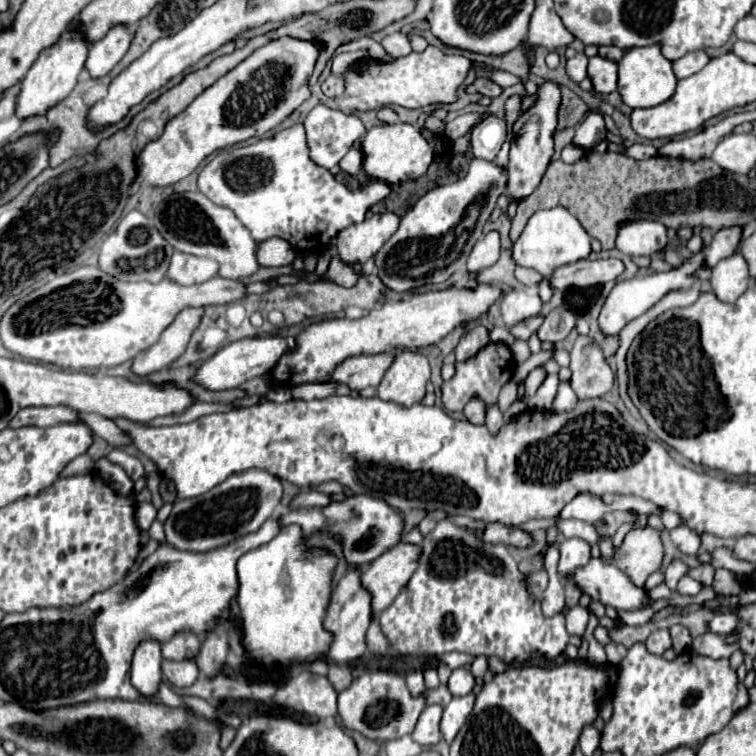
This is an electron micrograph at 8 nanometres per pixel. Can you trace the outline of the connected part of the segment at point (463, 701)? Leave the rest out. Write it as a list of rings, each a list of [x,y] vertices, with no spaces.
[[[467,694],[467,696],[461,696],[461,698],[453,698],[453,700],[445,706],[439,728],[441,728],[443,740],[445,740],[447,744],[453,742],[453,738],[455,738],[457,732],[459,732],[459,728],[463,726],[463,722],[467,720],[467,716],[471,714],[473,702],[475,702],[475,694]]]

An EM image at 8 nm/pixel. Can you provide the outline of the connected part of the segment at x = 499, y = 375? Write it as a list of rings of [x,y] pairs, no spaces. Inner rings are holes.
[[[489,342],[473,358],[465,362],[455,362],[455,376],[441,384],[441,400],[443,400],[445,412],[463,412],[465,404],[471,398],[479,398],[485,404],[485,408],[495,406],[499,390],[511,380],[513,372],[515,372],[515,360],[511,356],[509,346]]]

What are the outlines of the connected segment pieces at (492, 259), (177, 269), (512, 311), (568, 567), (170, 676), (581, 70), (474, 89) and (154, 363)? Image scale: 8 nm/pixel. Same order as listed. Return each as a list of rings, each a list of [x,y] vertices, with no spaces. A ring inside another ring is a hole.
[[[489,232],[485,234],[485,238],[481,238],[475,248],[471,250],[471,256],[467,260],[467,268],[469,272],[481,272],[485,268],[489,268],[491,264],[495,264],[499,260],[499,252],[501,252],[501,244],[499,244],[499,234],[497,232]]]
[[[175,252],[167,270],[167,278],[177,284],[191,286],[211,280],[219,270],[219,264],[211,258],[199,258],[185,252]]]
[[[525,288],[511,290],[501,300],[501,316],[503,316],[505,326],[511,328],[521,320],[537,316],[541,312],[541,304],[543,302],[535,290],[525,290]]]
[[[569,538],[559,544],[561,550],[561,560],[559,560],[559,574],[567,576],[575,568],[587,564],[591,560],[591,546],[589,542],[581,538]]]
[[[163,660],[161,670],[163,670],[163,676],[167,678],[167,682],[177,688],[191,686],[199,676],[199,668],[193,660],[181,660],[181,662]]]
[[[575,54],[573,58],[567,60],[565,70],[567,70],[567,76],[573,82],[581,82],[583,78],[587,78],[587,56],[585,54]]]
[[[481,76],[481,78],[477,78],[475,82],[471,82],[471,84],[465,88],[465,92],[469,92],[469,94],[483,94],[483,96],[495,98],[495,96],[501,94],[501,88],[499,88],[491,78]]]
[[[203,308],[181,310],[177,314],[177,318],[165,328],[161,338],[151,348],[147,348],[147,350],[139,352],[139,356],[135,356],[133,366],[131,366],[133,374],[145,378],[165,366],[169,366],[173,360],[177,360],[185,352],[189,338],[201,320],[201,314],[203,314]]]

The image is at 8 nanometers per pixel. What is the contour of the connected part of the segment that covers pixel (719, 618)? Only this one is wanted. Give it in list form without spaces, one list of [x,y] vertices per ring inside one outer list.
[[[717,614],[711,622],[709,622],[709,630],[719,634],[719,636],[727,636],[737,624],[737,616],[735,614]]]

